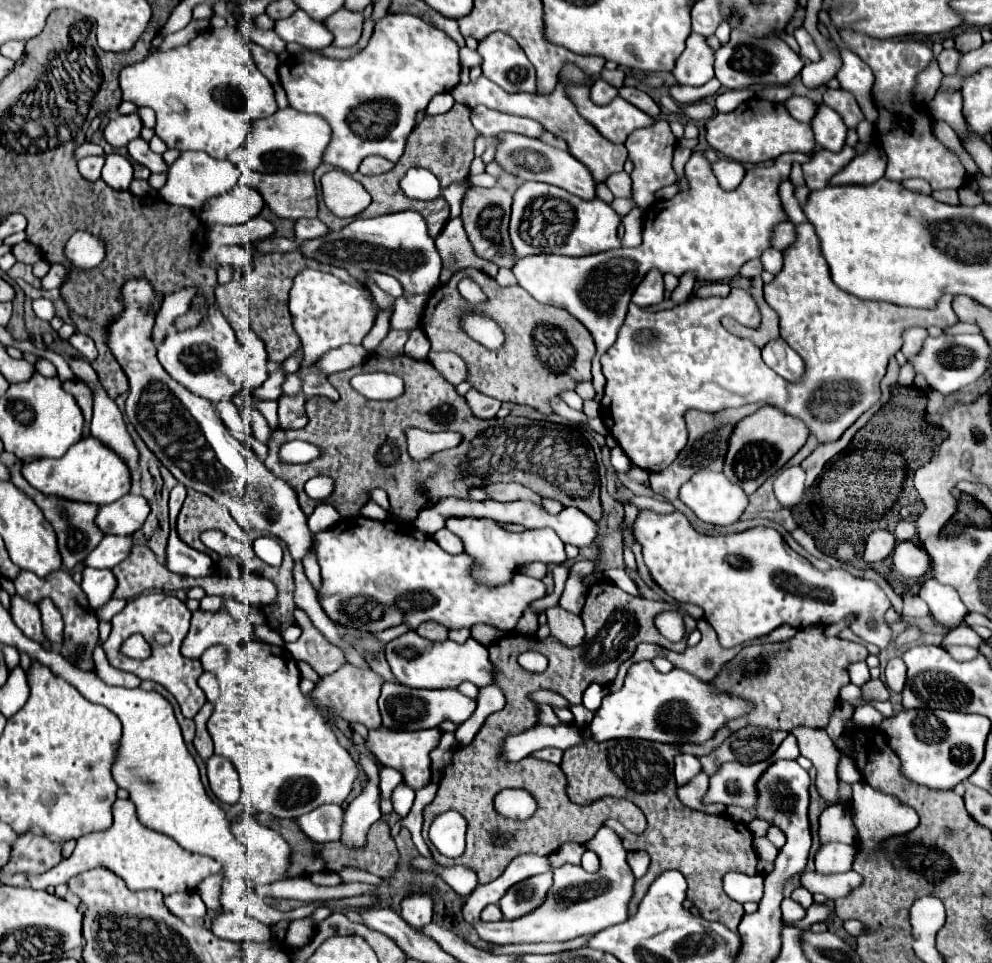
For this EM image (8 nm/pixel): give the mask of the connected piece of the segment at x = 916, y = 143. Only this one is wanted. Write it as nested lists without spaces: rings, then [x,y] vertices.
[[[840,31],[840,35],[850,45],[850,51],[870,65],[876,77],[872,87],[872,99],[878,109],[876,133],[880,143],[884,143],[884,151],[888,151],[888,169],[884,177],[896,183],[920,177],[926,179],[932,189],[960,189],[966,183],[962,163],[934,137],[932,119],[928,119],[926,111],[908,99],[914,87],[914,77],[932,61],[932,51],[920,41],[880,41],[854,31]]]

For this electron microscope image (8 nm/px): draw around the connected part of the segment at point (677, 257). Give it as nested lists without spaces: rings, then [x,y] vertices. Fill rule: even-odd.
[[[694,151],[690,161],[686,163],[686,177],[692,177],[692,183],[688,191],[682,191],[674,195],[668,201],[656,201],[644,211],[644,229],[642,229],[642,245],[634,249],[610,249],[604,253],[588,255],[588,257],[560,257],[560,255],[532,255],[532,257],[522,257],[516,259],[516,267],[512,269],[518,285],[526,289],[536,301],[568,309],[594,337],[596,343],[596,355],[592,359],[592,385],[598,395],[604,393],[604,375],[600,371],[600,357],[614,345],[616,333],[626,317],[628,303],[632,297],[632,291],[640,285],[644,275],[650,269],[658,269],[662,273],[672,273],[676,277],[684,273],[694,273],[698,281],[722,281],[722,279],[732,279],[740,275],[740,267],[748,263],[750,259],[760,257],[766,249],[770,249],[770,239],[772,231],[778,223],[788,221],[788,215],[780,203],[778,197],[778,185],[790,177],[790,167],[792,163],[804,165],[810,161],[810,155],[804,153],[784,153],[770,167],[754,167],[746,173],[744,181],[738,185],[736,191],[724,191],[718,185],[718,179],[714,177],[710,169],[710,161],[702,157],[702,153]]]

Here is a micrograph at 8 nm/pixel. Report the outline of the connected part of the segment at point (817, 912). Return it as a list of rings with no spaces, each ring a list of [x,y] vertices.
[[[812,903],[812,907],[808,909],[808,915],[806,915],[804,919],[794,921],[794,923],[786,923],[786,921],[784,921],[784,927],[808,929],[812,923],[816,923],[816,921],[826,921],[826,919],[828,919],[828,917],[832,917],[832,915],[834,915],[834,909],[832,909],[832,907],[828,907],[826,903],[824,903],[824,905],[820,905],[820,903]]]

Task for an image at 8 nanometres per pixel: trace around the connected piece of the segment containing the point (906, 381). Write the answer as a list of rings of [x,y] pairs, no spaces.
[[[909,363],[903,365],[899,372],[898,384],[902,386],[911,386],[915,378],[915,372]]]

